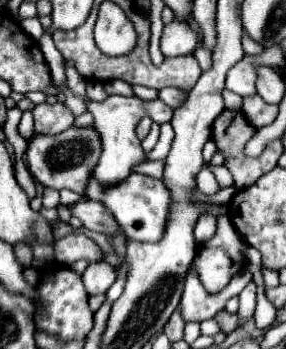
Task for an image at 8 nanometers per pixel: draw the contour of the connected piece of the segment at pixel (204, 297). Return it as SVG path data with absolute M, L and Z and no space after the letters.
M191 268L187 272L187 280L185 280L185 292L181 298L181 312L185 322L189 320L207 320L213 318L219 310L225 308L225 302L231 296L237 296L247 284L251 282L251 272L243 270L239 274L235 274L231 278L231 282L217 294L209 294L203 284L199 282L199 276L195 274L195 270Z

